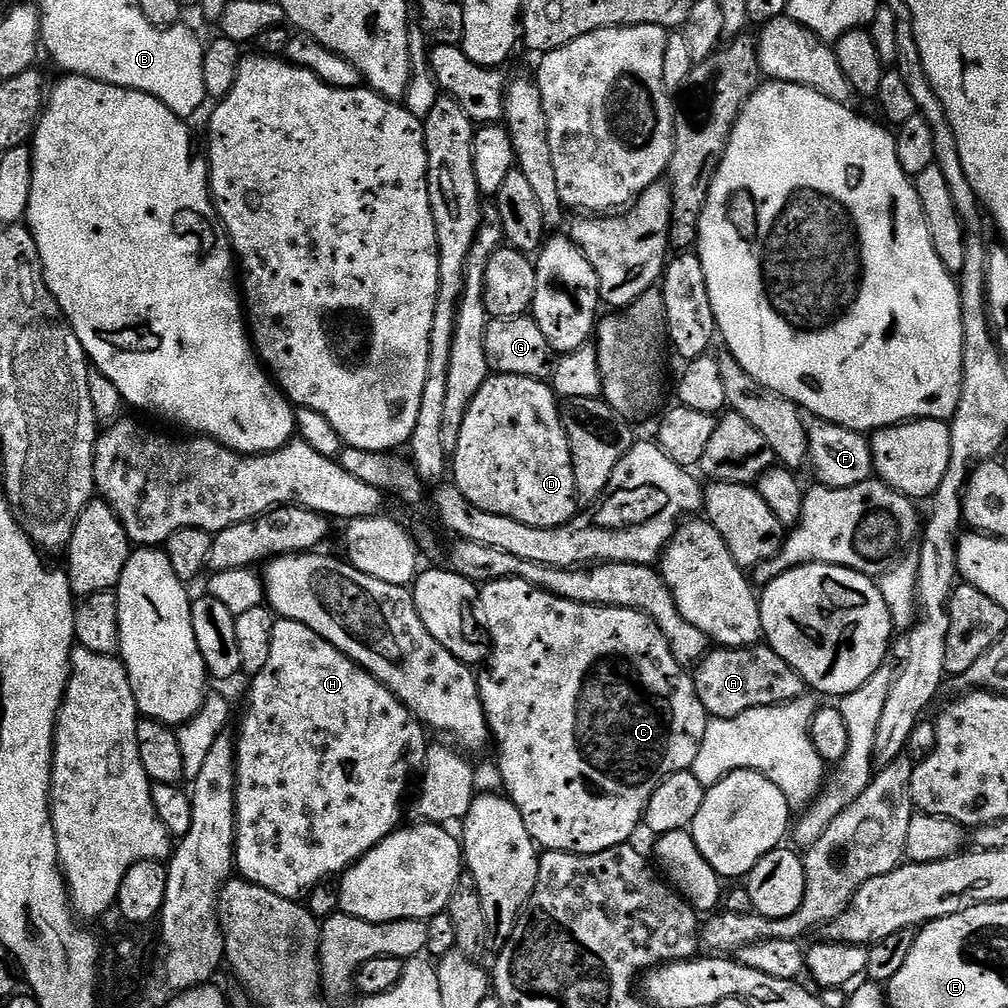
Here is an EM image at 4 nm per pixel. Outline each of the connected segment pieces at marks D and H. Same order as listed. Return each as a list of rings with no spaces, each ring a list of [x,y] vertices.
[[[489,375],[466,414],[460,444],[450,460],[455,488],[462,490],[478,510],[490,510],[490,514],[502,514],[514,518],[514,522],[526,522],[526,526],[560,528],[570,523],[578,515],[578,497],[572,447],[560,417],[560,405],[551,383],[521,376]]]
[[[277,619],[270,642],[270,658],[261,672],[251,677],[250,683],[252,683],[252,693],[248,696],[248,713],[240,724],[240,736],[235,737],[236,858],[234,868],[251,884],[262,886],[287,900],[299,901],[307,897],[319,884],[331,881],[347,872],[378,842],[382,842],[390,833],[396,831],[401,823],[400,795],[408,788],[408,775],[411,774],[412,767],[415,764],[419,765],[422,758],[428,754],[429,733],[388,687],[378,683],[365,668],[358,667],[352,659],[339,652],[330,642],[314,634],[310,626],[302,626],[302,622]]]

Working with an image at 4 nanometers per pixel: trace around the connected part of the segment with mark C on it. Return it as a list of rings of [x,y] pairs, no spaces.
[[[517,576],[487,581],[480,588],[480,613],[492,641],[492,651],[483,669],[484,677],[481,675],[478,680],[480,701],[488,719],[489,733],[500,743],[498,767],[504,779],[503,791],[522,814],[532,841],[549,852],[569,852],[575,856],[593,856],[616,848],[619,844],[629,843],[636,827],[641,827],[656,785],[676,772],[689,771],[704,741],[710,717],[698,698],[696,682],[689,669],[680,664],[678,658],[674,658],[670,642],[666,642],[660,627],[644,612],[633,608],[570,602],[543,588],[534,588],[530,582],[520,580]]]

